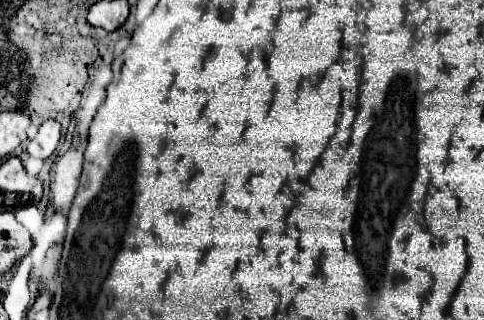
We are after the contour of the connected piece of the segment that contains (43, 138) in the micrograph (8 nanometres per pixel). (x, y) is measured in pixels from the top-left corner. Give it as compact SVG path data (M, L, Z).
M56 120L44 122L44 124L40 126L38 134L30 140L30 146L28 146L30 156L42 158L42 160L50 158L52 152L56 150L56 146L58 146L58 134L60 134L58 130L60 130L60 124L58 124Z

